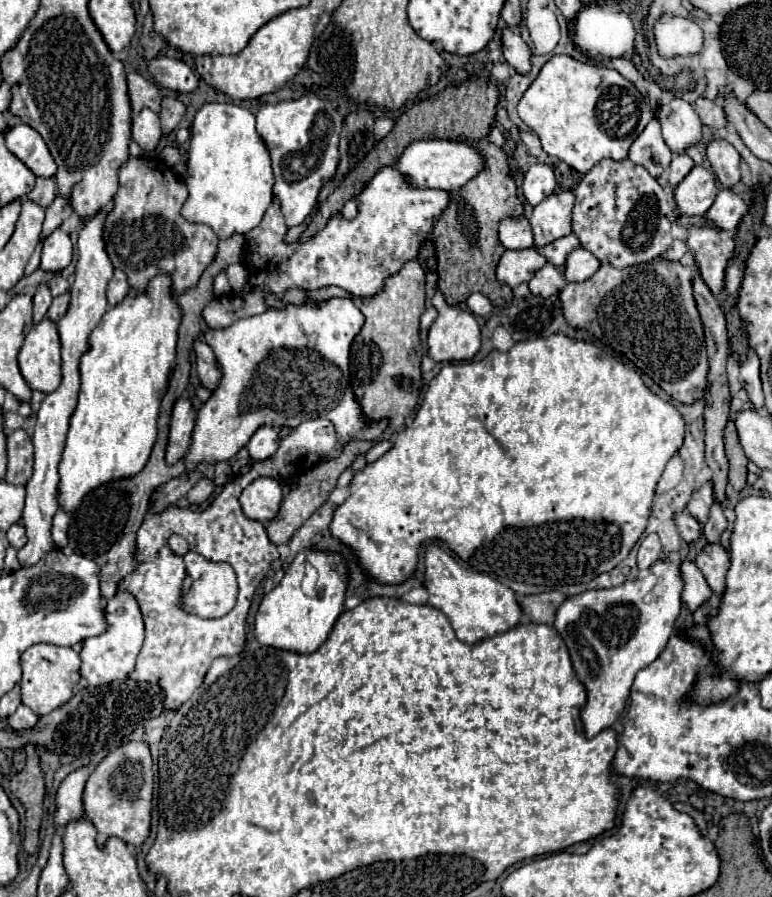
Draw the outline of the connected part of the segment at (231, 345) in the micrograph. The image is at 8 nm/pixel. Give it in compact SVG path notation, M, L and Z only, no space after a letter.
M307 297L303 305L289 303L283 309L271 307L265 313L243 317L225 329L209 329L205 333L205 343L211 345L217 357L221 379L211 391L211 397L199 409L193 443L187 453L187 471L193 471L199 463L229 461L241 447L247 445L251 435L261 425L293 429L307 419L327 417L335 425L341 445L345 445L349 439L377 439L387 427L387 421L369 425L349 385L349 347L355 335L361 331L363 321L363 313L351 299L331 297L327 301L313 303L313 299Z

